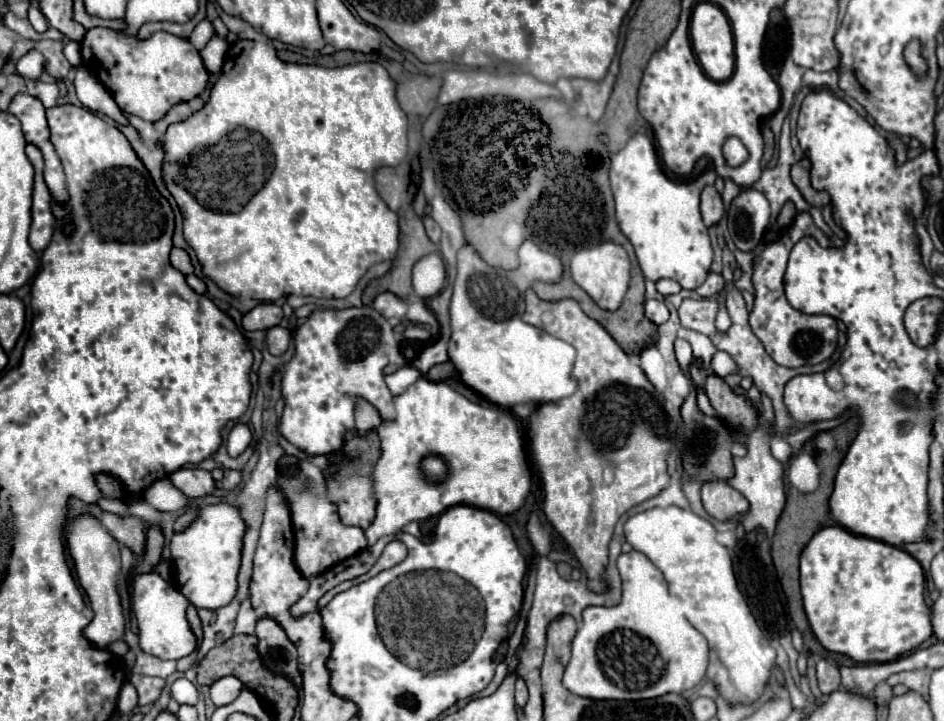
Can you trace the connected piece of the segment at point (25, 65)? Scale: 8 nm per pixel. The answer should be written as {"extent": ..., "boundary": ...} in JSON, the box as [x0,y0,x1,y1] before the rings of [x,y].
{"extent":[17,50,45,78],"boundary":[[[31,50],[29,54],[25,54],[25,58],[17,62],[17,72],[23,78],[39,78],[39,74],[43,72],[43,62],[45,62],[43,54],[37,50]]]}

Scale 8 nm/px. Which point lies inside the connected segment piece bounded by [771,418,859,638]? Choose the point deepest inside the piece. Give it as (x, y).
(804, 514)

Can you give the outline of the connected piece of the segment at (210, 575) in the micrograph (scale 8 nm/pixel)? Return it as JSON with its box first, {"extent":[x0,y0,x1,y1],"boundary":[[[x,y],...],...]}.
{"extent":[169,502,243,610],"boundary":[[[227,502],[203,506],[185,530],[173,534],[169,548],[177,586],[191,604],[217,610],[235,598],[239,556],[243,550],[243,520],[239,520],[239,508]]]}

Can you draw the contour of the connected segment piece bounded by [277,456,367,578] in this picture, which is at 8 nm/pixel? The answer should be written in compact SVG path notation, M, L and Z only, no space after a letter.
M283 456L279 460L279 478L277 488L289 502L293 532L295 532L295 566L303 578L317 576L337 564L367 548L367 540L361 528L349 528L339 520L335 504L327 500L325 476L323 472L307 460L295 456Z

